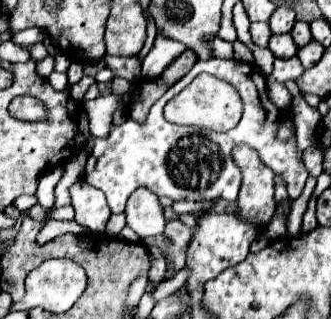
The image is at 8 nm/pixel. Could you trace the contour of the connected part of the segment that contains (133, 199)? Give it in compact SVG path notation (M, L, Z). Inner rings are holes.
M138 188L130 196L126 204L126 226L134 230L140 236L140 240L146 240L164 232L166 220L156 194L152 194L146 188Z

